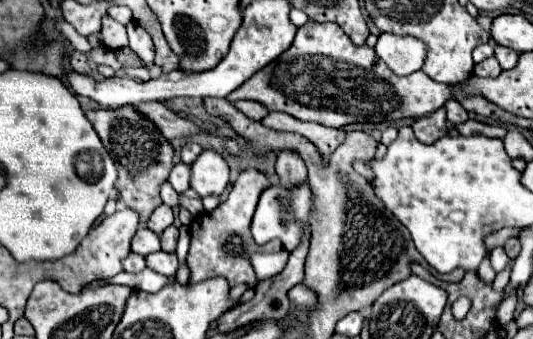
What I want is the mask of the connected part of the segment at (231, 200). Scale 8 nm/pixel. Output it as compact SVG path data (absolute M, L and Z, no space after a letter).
M247 168L239 174L239 178L237 178L233 190L229 192L227 200L221 202L213 212L207 212L199 218L199 224L193 230L191 248L189 248L189 254L187 254L187 264L191 268L189 280L193 284L203 282L203 280L213 278L213 276L225 276L231 286L241 284L241 282L253 284L255 282L255 270L249 262L251 254L257 252L257 250L279 252L283 248L281 240L271 240L263 246L257 246L251 232L249 232L249 224L251 224L257 200L261 196L261 192L269 186L271 186L271 180L267 178L267 174L263 174L255 168Z

